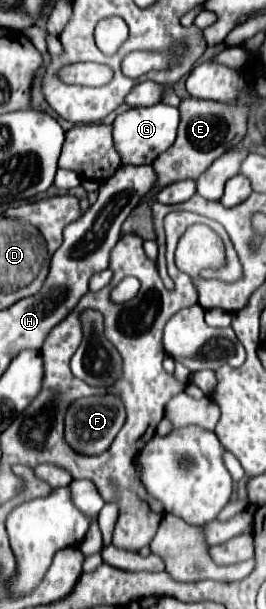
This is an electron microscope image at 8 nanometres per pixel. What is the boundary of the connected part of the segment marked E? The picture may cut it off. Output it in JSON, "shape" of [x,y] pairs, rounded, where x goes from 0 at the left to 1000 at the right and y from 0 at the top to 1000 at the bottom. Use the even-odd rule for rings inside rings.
{"shape":[[[910,156],[887,169],[699,159],[677,166],[669,182],[677,182],[677,209],[654,238],[571,264],[586,297],[594,297],[579,300],[579,314],[602,314],[624,304],[647,304],[684,294],[744,294],[797,271],[797,264],[812,264],[835,251],[887,241],[925,222],[940,159]]]}

